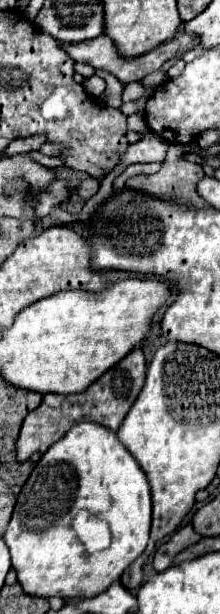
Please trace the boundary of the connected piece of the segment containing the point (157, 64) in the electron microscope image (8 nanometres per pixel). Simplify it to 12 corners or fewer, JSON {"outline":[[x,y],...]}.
{"outline":[[179,31],[153,51],[123,57],[107,35],[61,43],[73,61],[115,75],[123,85],[161,69],[193,47]]}

